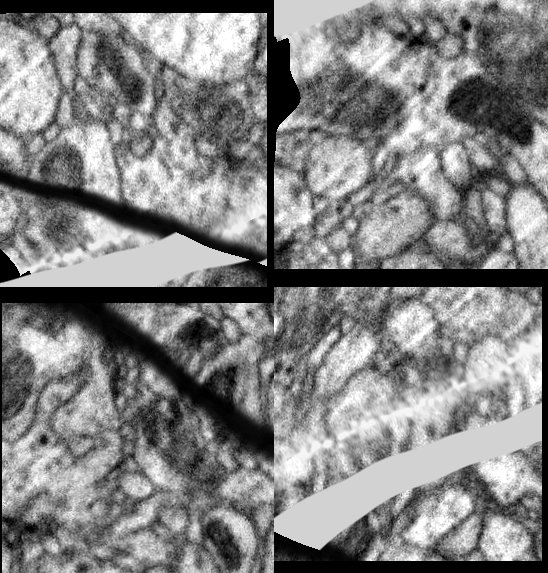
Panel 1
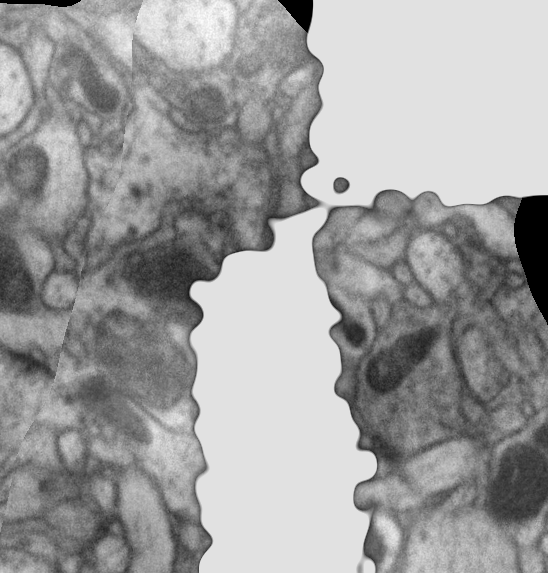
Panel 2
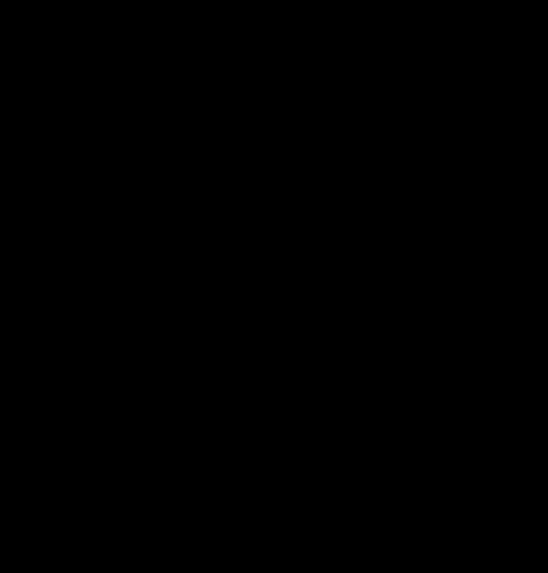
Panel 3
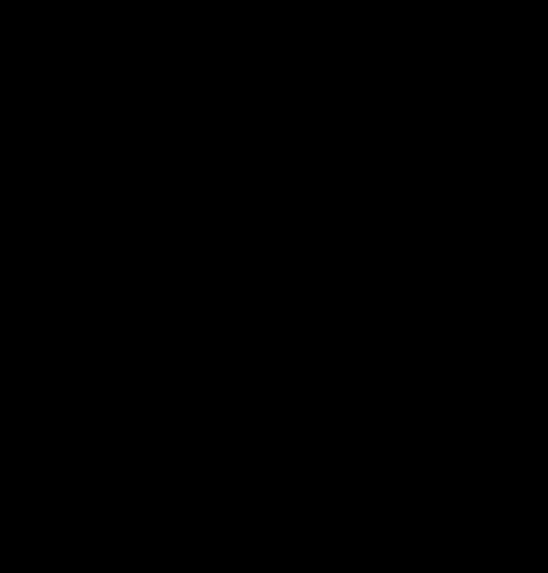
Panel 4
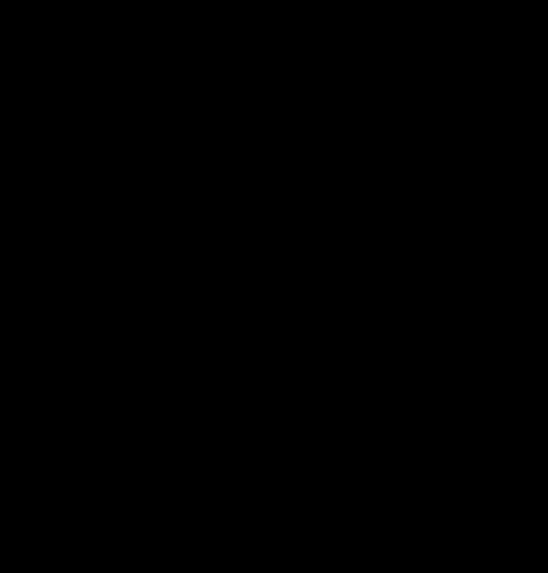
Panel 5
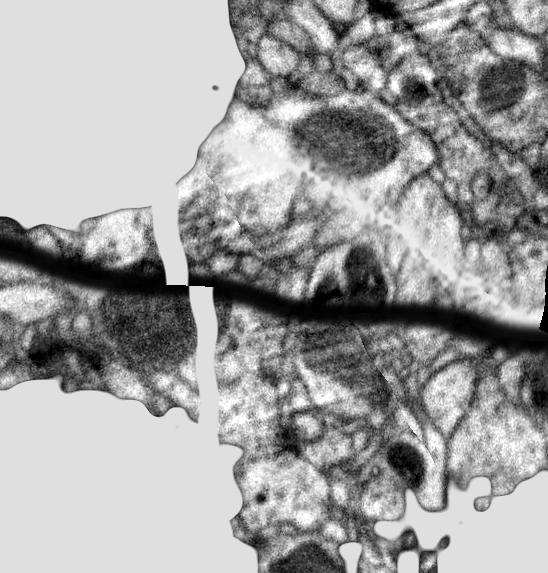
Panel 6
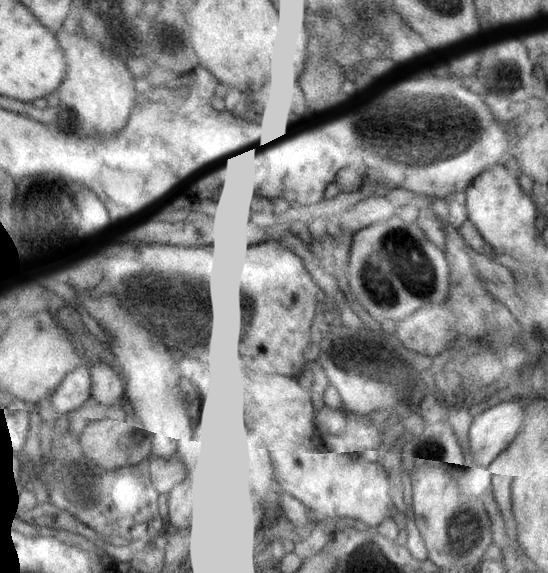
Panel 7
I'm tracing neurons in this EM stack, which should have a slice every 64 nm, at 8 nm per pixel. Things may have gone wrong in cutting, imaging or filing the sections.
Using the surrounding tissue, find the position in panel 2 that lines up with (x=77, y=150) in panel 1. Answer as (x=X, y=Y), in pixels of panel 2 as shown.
(x=43, y=152)

